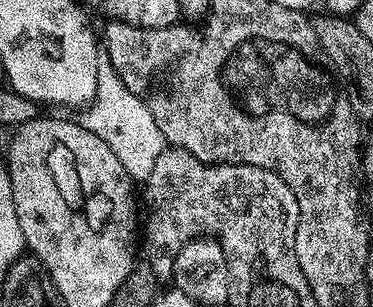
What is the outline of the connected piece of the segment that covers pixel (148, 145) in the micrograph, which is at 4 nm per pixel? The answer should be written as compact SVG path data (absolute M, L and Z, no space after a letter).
M99 61L94 101L85 107L84 113L86 115L81 115L80 118L82 126L96 136L100 136L100 140L104 140L104 144L108 144L112 152L116 152L116 160L124 164L131 179L144 180L149 176L158 157L168 148L167 140L156 126L156 120L153 119L150 109L146 107L145 101L138 98L122 83L109 61Z

